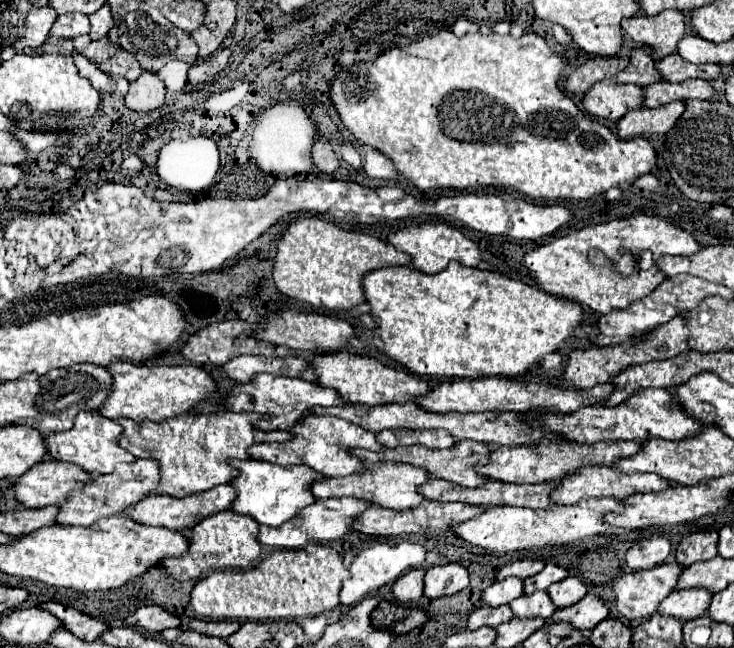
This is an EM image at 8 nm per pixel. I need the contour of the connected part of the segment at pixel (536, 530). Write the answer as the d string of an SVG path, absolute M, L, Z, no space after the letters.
M586 499L580 505L554 505L550 509L526 509L526 507L488 507L482 515L452 525L454 533L464 541L478 545L482 549L490 549L496 553L534 549L534 545L566 545L578 539L586 539L590 535L604 535L610 525L604 521L604 515L610 511L620 511L624 503L620 499Z

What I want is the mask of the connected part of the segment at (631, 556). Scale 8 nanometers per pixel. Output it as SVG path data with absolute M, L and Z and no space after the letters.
M652 537L636 543L626 553L626 563L630 569L652 569L656 565L662 565L666 557L670 555L670 541L664 537Z

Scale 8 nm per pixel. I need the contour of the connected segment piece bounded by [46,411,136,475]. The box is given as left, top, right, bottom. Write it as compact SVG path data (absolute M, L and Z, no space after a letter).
M80 411L76 415L76 423L70 431L62 433L50 433L46 435L50 443L50 455L58 461L70 461L86 469L88 473L110 473L116 469L118 463L132 463L136 457L132 457L128 451L120 447L120 437L122 437L122 427L108 417L102 417L100 411Z

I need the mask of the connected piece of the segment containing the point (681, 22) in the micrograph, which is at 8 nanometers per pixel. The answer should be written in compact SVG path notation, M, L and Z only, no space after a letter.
M668 9L656 17L636 15L636 17L624 19L622 29L636 43L650 45L654 49L652 57L658 61L658 59L664 59L666 55L676 53L676 43L686 35L688 25L682 11Z

